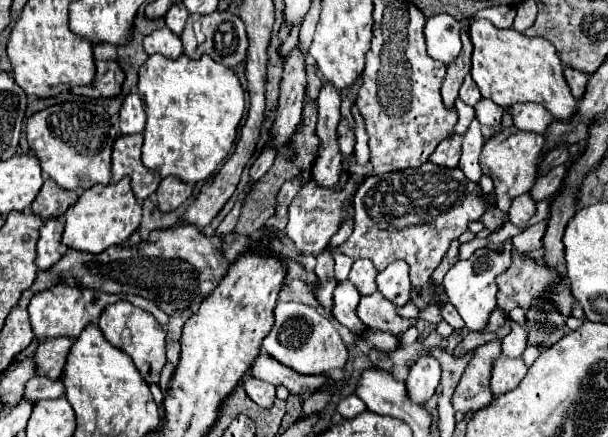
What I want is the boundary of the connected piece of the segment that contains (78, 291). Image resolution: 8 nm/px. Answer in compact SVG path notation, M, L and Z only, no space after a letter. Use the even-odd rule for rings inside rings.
M58 284L46 292L38 292L30 304L28 304L28 312L30 312L30 322L34 328L36 338L60 338L60 336L70 336L70 338L78 338L80 332L92 322L98 320L102 310L108 304L114 304L118 300L130 300L134 302L136 307L144 310L150 310L151 314L158 320L158 323L164 328L170 322L170 316L162 312L152 301L144 300L144 298L136 298L136 296L124 296L124 294L104 294L98 290L88 290L88 288L70 288L66 284Z

